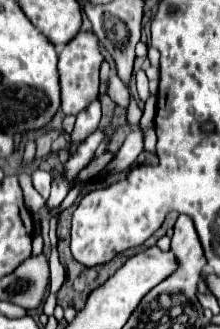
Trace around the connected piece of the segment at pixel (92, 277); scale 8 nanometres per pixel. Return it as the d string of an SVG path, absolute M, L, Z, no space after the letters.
M66 246L60 250L60 260L66 264L66 282L58 292L58 304L62 308L74 306L76 310L82 310L82 306L86 306L86 298L90 290L98 288L96 278L98 278L100 268L86 268L78 264Z

